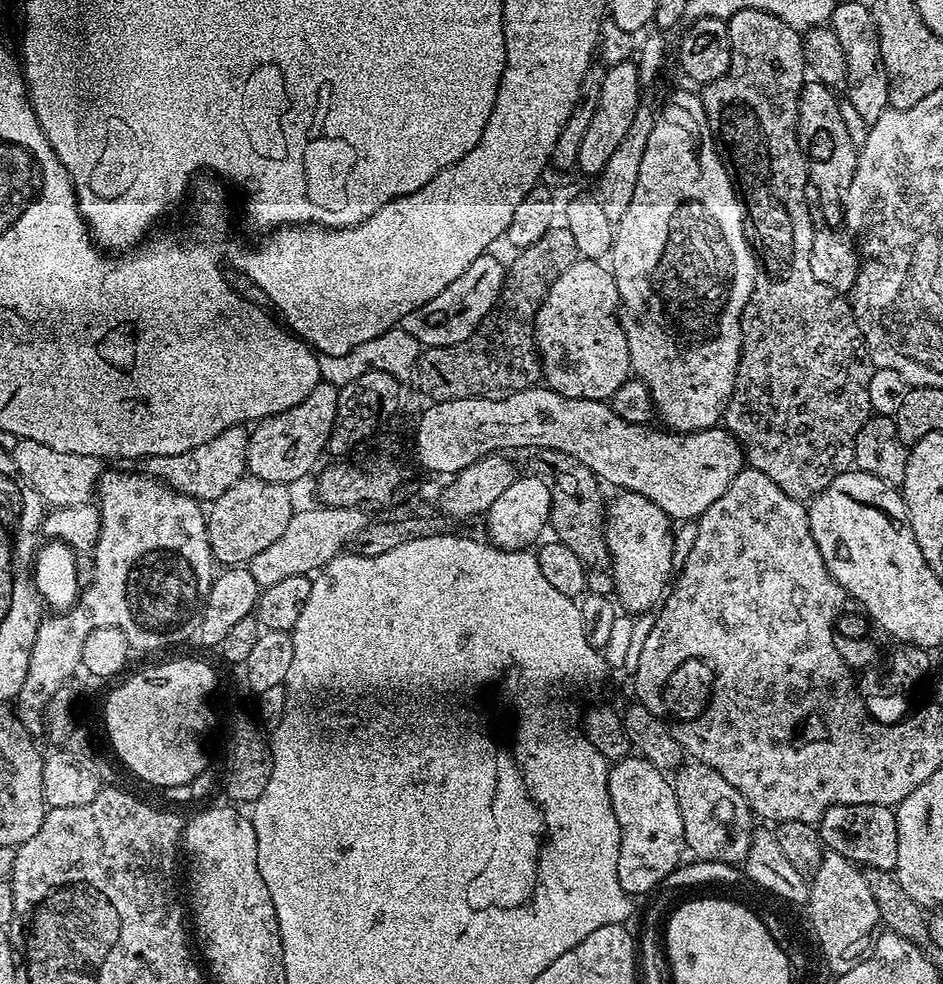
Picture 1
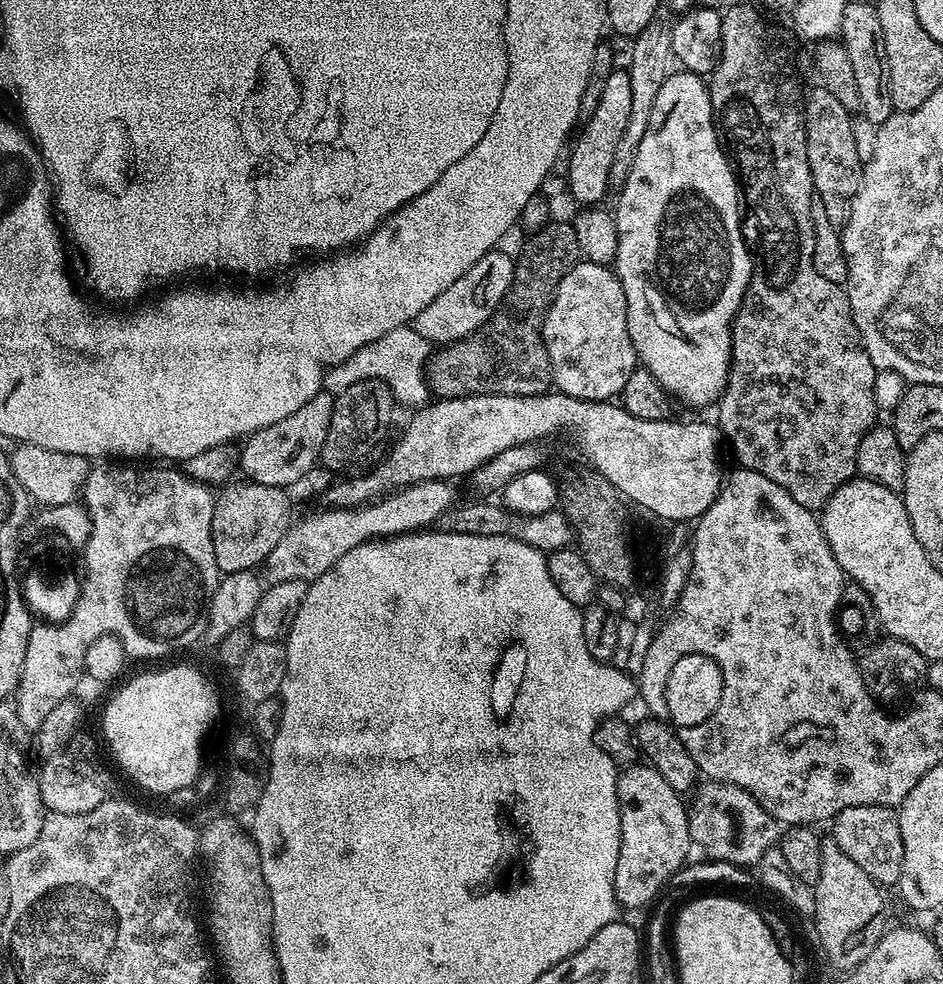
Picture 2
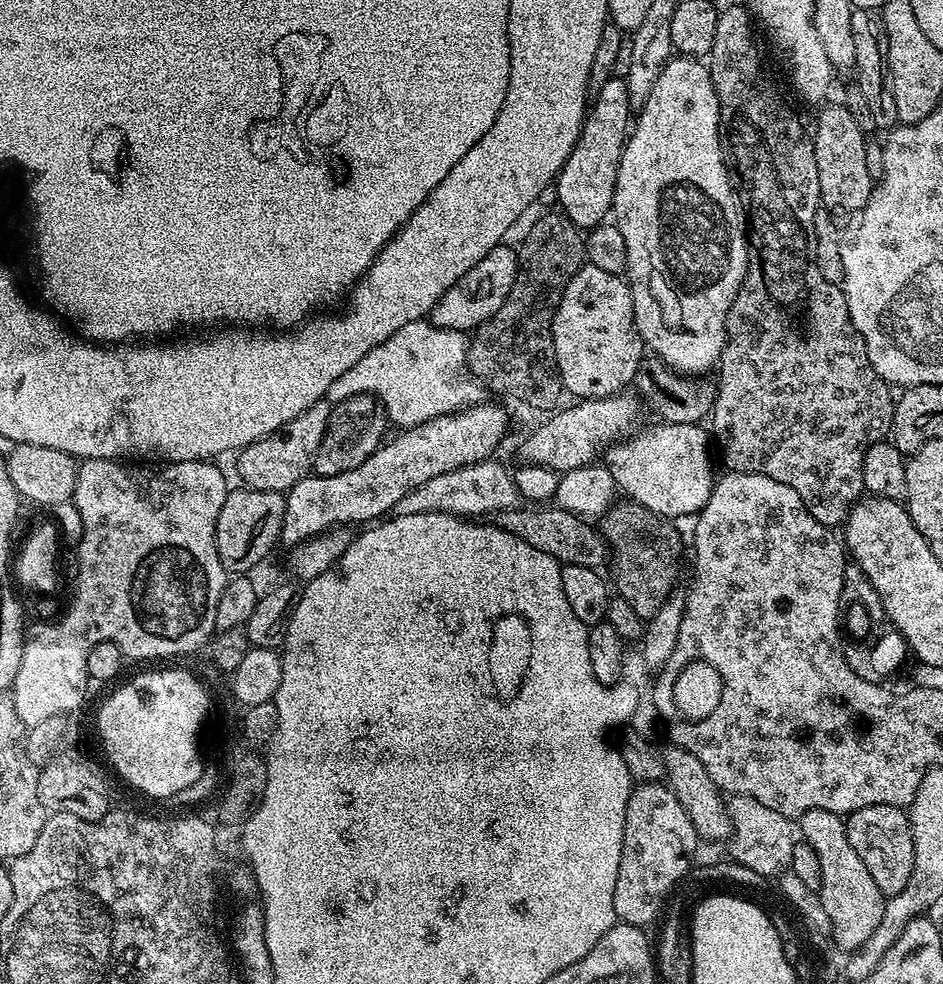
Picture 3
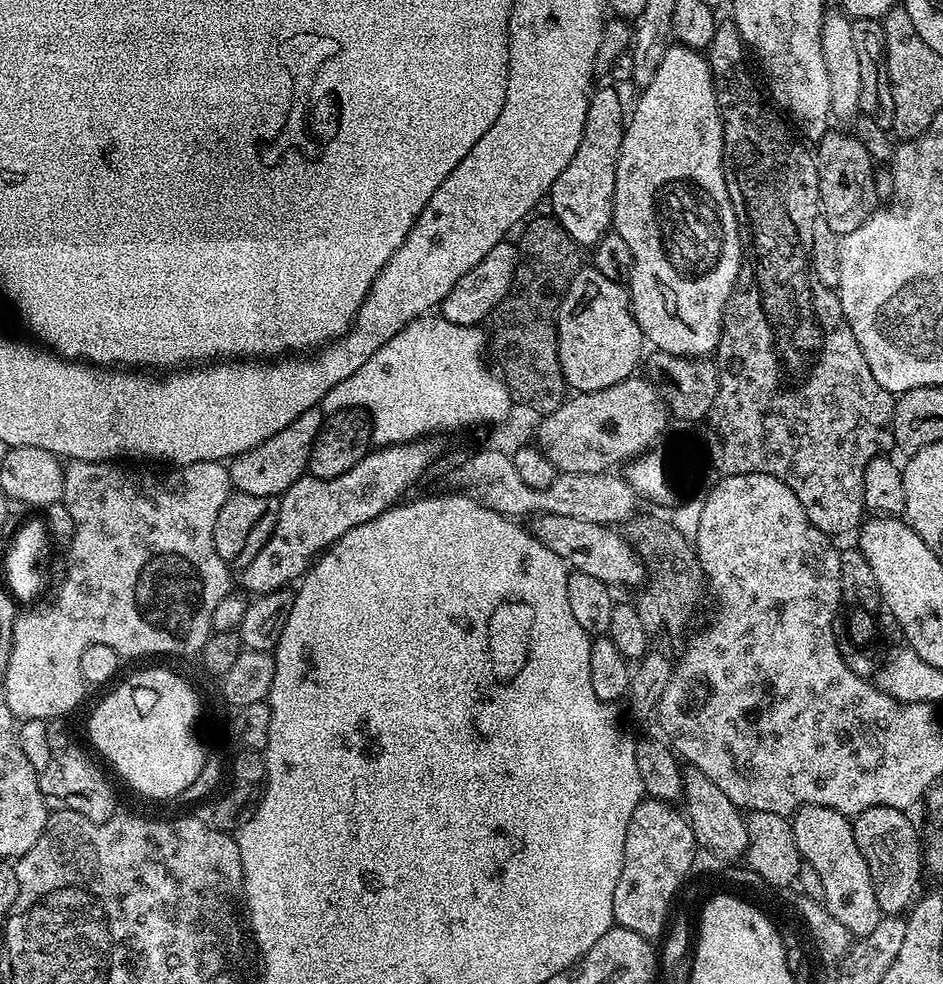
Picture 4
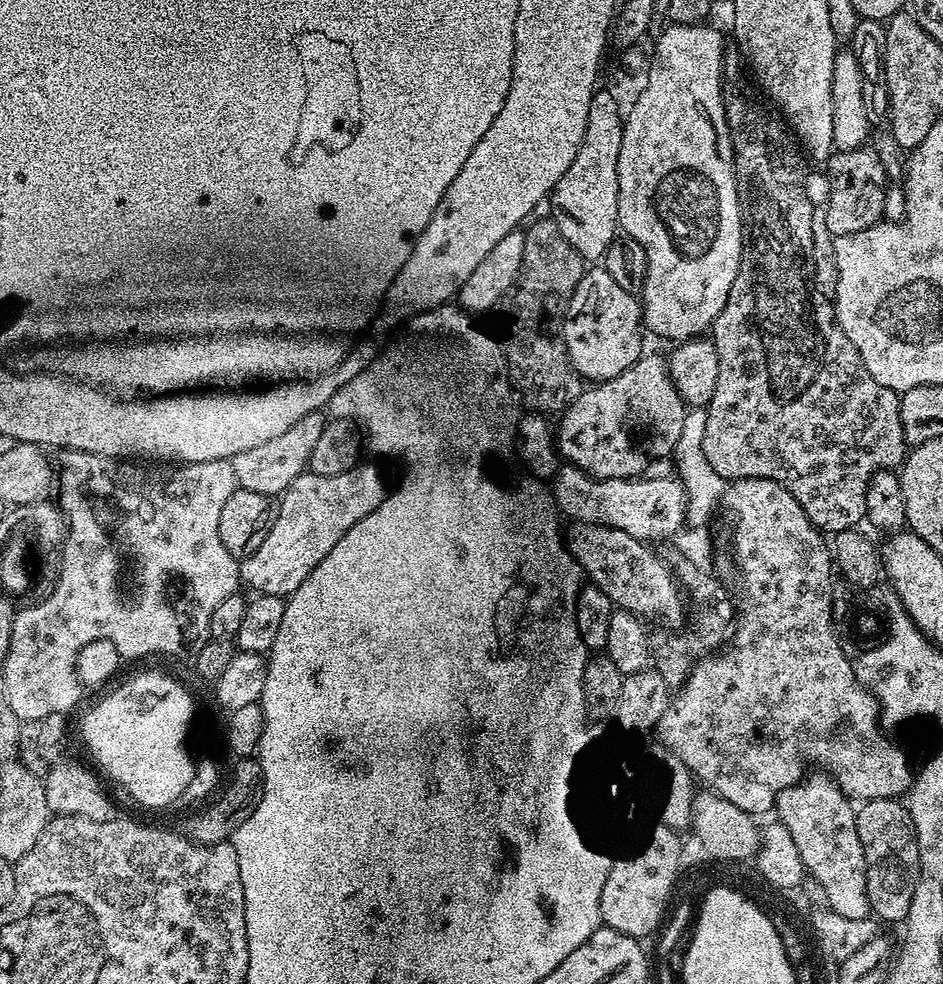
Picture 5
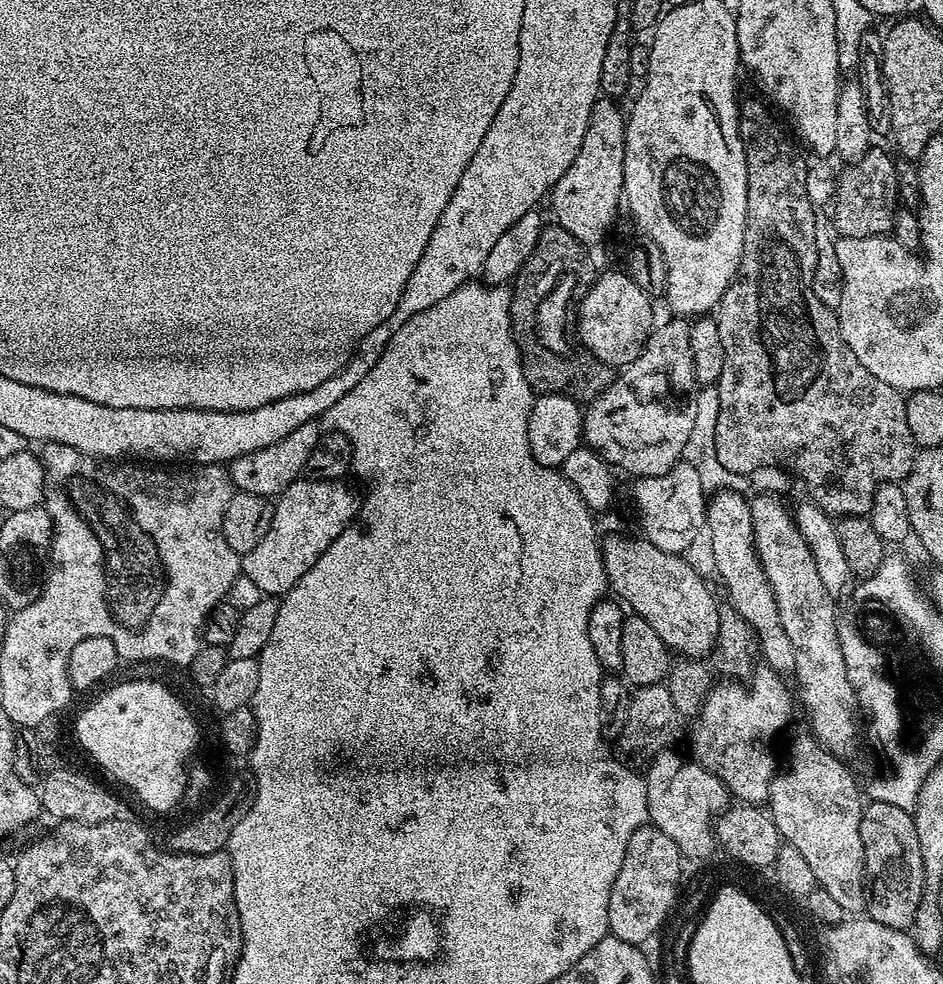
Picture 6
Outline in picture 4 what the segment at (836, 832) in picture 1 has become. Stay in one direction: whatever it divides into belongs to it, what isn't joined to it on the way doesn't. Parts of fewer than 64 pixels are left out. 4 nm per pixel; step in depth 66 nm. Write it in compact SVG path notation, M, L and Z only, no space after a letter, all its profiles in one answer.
M874 806L858 813L852 820L854 842L858 842L862 858L866 858L874 894L884 914L903 913L918 896L916 887L920 884L920 868L922 872L922 844L920 848L920 836L908 816L911 815L899 808Z

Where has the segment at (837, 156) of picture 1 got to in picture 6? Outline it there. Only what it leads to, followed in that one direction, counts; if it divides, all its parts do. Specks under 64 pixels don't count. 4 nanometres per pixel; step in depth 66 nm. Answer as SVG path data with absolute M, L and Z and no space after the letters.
M873 146L862 158L843 169L836 184L836 205L830 211L830 220L840 236L870 238L886 236L896 224L899 190L895 174L895 159L888 157L879 146Z

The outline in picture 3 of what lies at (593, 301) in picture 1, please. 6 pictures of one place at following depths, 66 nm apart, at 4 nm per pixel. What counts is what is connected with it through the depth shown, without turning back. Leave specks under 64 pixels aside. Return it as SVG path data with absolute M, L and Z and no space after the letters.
M591 264L590 269L581 272L573 280L568 294L564 297L563 307L556 317L556 346L560 356L560 367L564 379L568 381L567 395L580 400L597 400L603 396L617 395L635 381L638 366L646 359L644 340L636 329L632 289L624 276L606 274Z

